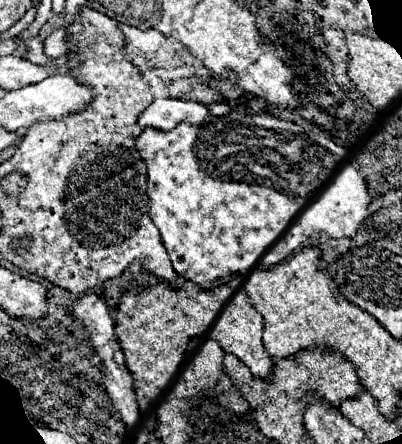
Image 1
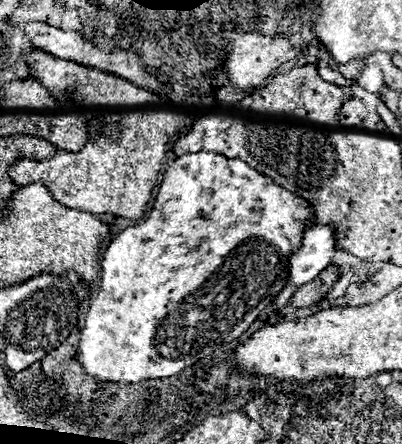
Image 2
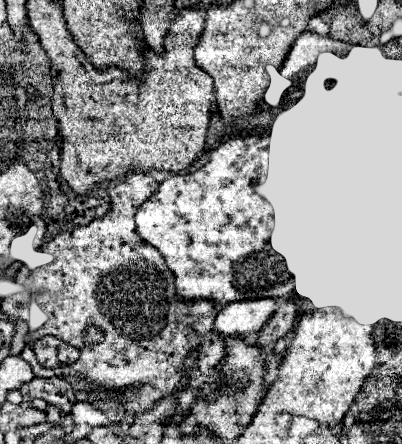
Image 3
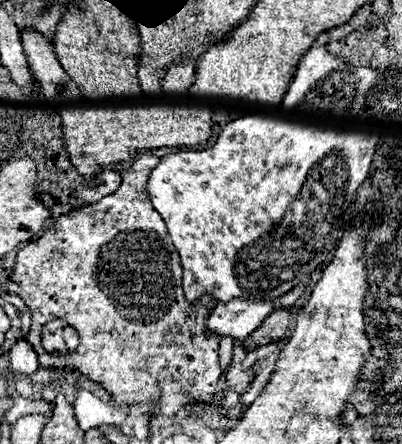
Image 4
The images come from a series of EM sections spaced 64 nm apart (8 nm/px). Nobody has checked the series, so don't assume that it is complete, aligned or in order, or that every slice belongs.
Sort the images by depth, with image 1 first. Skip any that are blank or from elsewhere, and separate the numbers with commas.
1, 2, 4, 3

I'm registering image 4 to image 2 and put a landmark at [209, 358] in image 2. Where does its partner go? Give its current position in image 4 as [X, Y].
[342, 237]

